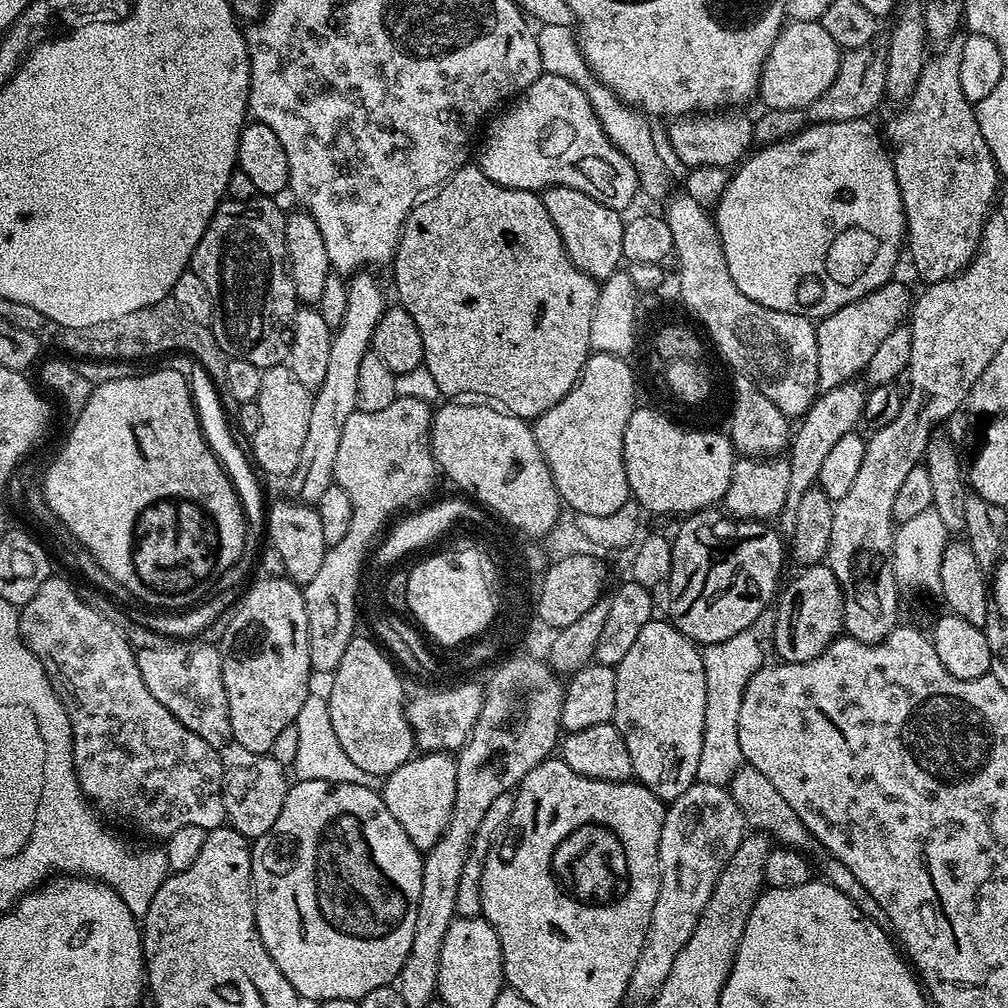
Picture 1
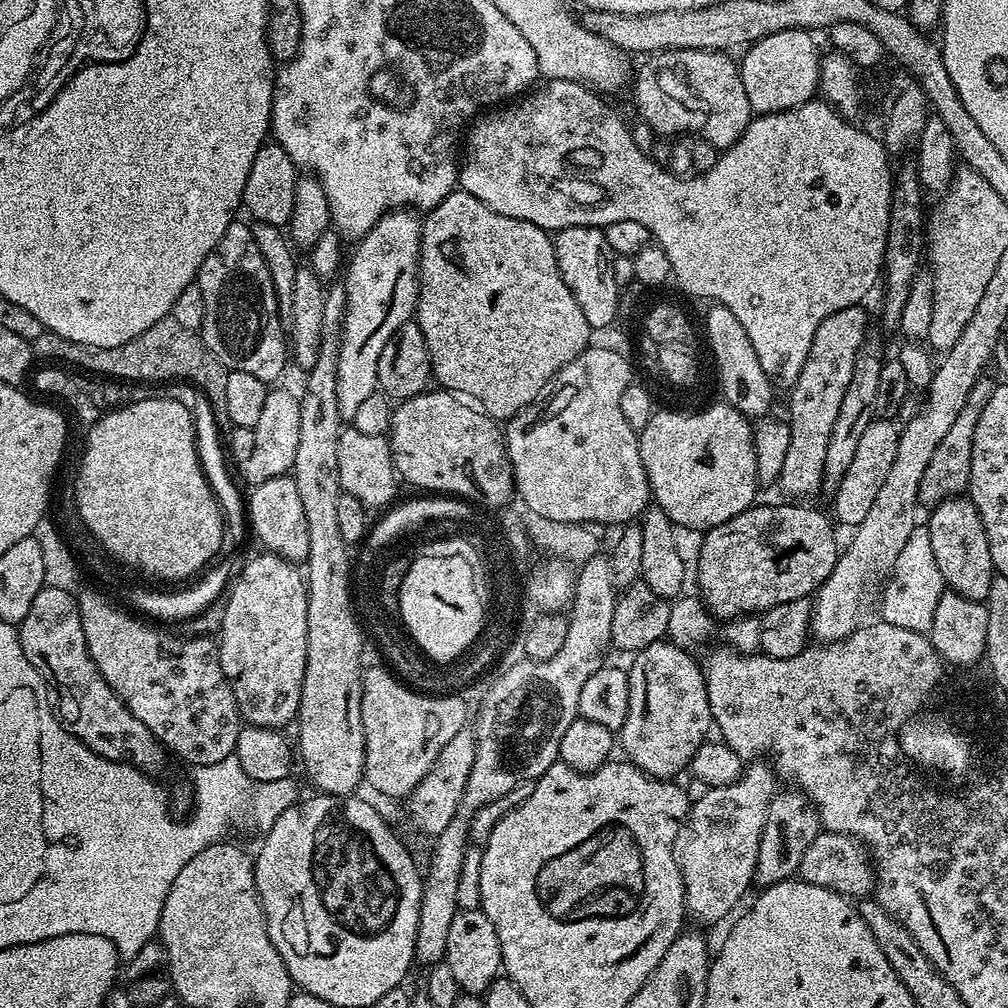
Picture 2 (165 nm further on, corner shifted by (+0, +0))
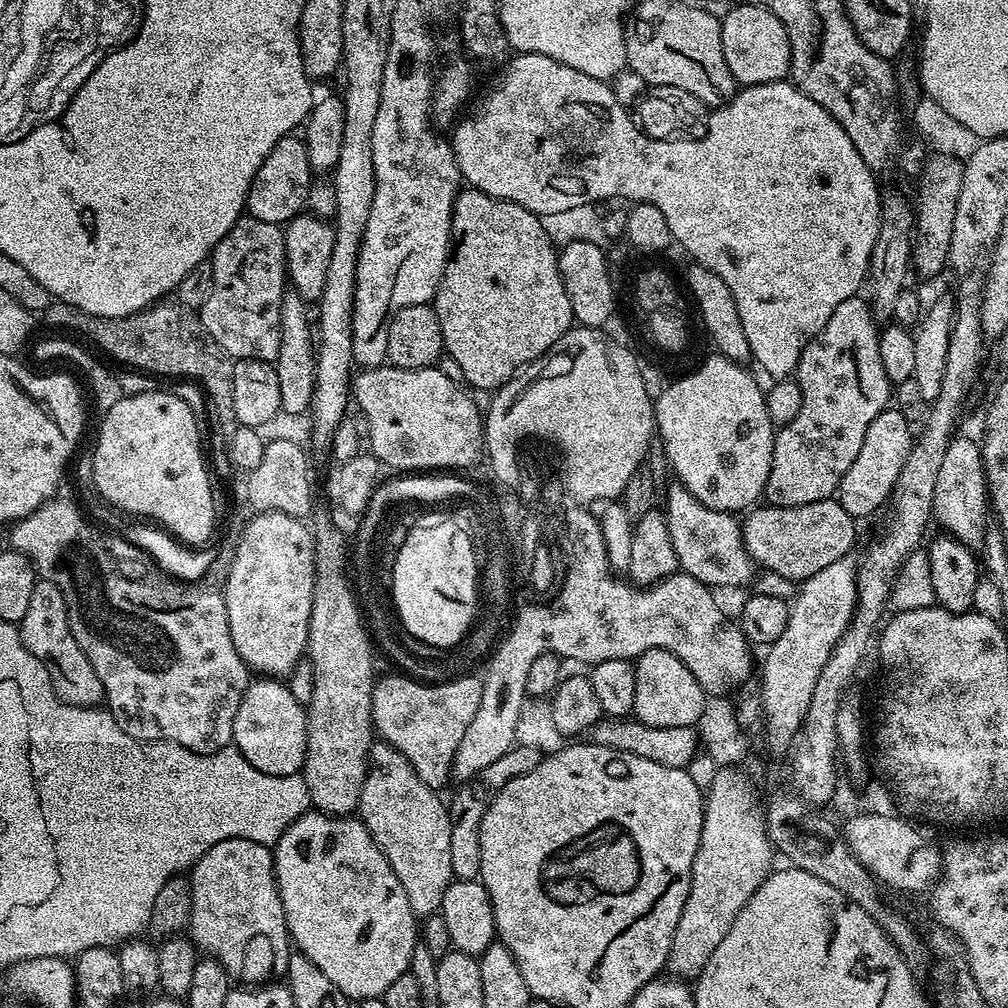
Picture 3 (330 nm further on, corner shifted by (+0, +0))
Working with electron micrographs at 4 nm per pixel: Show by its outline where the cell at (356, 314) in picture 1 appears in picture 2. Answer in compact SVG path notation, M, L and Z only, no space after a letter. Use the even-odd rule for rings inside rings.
M415 211L387 212L355 245L346 260L343 286L346 290L344 322L340 325L340 349L338 350L338 414L341 421L350 422L358 405L378 392L378 358L382 358L382 346L407 320L413 319L416 310L416 293L420 291L420 229L422 220Z

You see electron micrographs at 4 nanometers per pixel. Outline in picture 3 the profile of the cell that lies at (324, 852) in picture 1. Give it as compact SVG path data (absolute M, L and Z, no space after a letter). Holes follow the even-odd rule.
M309 810L274 845L272 865L291 943L342 994L356 1002L371 996L383 997L390 982L409 971L412 952L418 943L418 920L410 910L410 902L406 902L406 890L402 890L398 874L394 874L386 854L374 842L363 820Z

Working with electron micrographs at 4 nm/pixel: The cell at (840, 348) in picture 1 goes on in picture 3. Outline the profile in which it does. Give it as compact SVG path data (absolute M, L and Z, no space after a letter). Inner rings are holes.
M857 294L846 298L846 302L838 302L838 306L834 306L834 314L826 318L826 326L822 326L822 330L818 330L818 334L800 352L794 379L800 385L802 410L798 410L795 418L783 425L774 436L772 469L763 494L763 499L771 507L797 508L835 497L841 478L846 470L850 470L850 462L854 462L854 458L858 458L858 450L862 450L862 438L866 438L870 422L889 407L886 393L860 392L860 372L864 376L880 372L878 326L872 319L869 301L862 297Z

